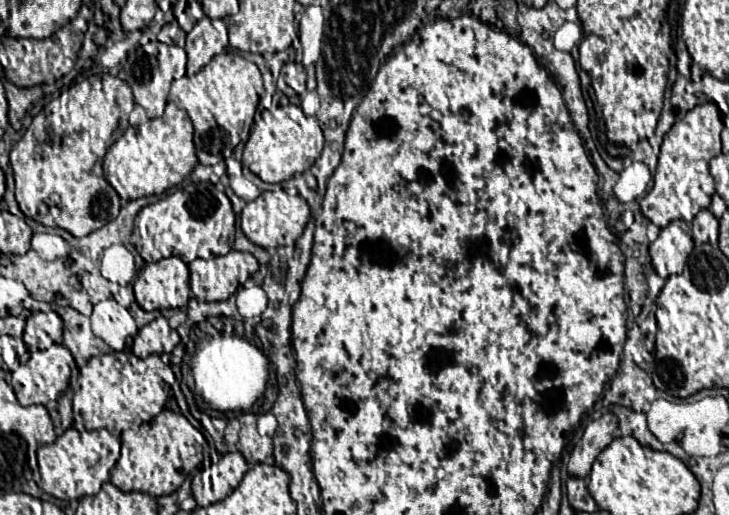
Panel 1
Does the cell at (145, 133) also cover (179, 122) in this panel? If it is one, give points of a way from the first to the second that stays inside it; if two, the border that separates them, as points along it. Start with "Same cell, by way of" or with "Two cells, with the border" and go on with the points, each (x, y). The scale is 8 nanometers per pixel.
Same cell, by way of (165, 145), (179, 130)

